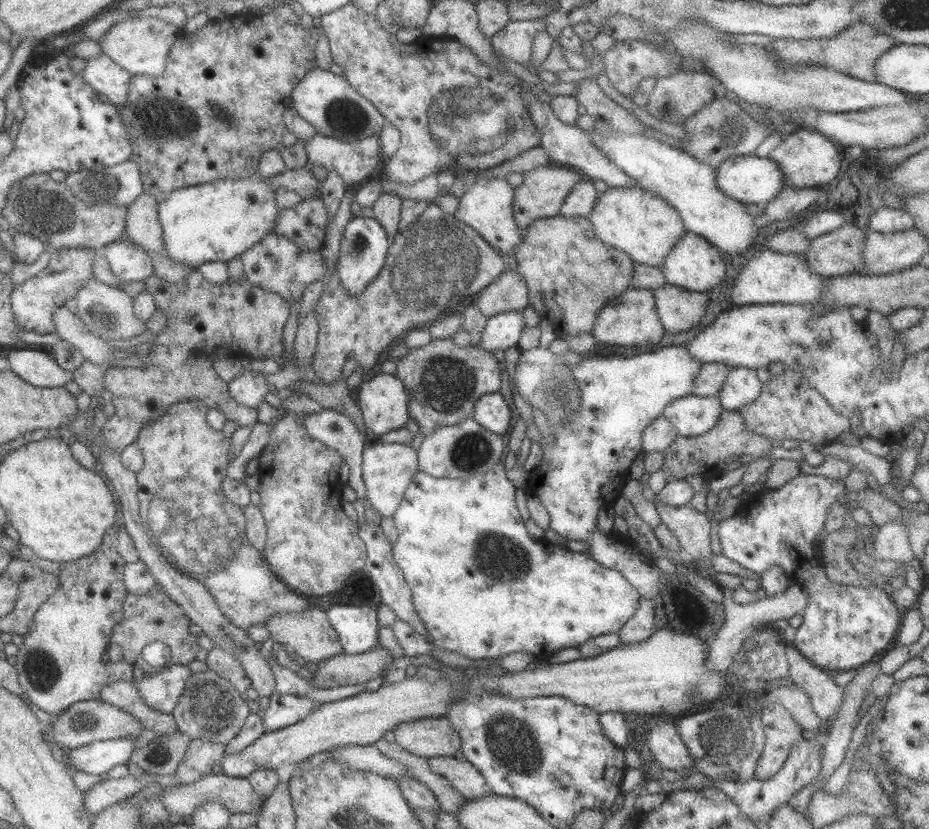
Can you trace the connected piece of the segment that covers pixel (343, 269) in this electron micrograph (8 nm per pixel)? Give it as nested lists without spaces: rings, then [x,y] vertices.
[[[359,216],[347,221],[335,265],[338,281],[346,293],[358,295],[377,276],[383,268],[389,246],[387,233],[377,219]]]

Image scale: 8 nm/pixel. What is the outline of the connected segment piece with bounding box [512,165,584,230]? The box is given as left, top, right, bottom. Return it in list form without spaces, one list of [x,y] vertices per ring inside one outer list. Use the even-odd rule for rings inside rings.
[[[549,166],[535,168],[523,174],[523,182],[514,190],[512,202],[512,215],[517,228],[524,230],[534,220],[549,218],[559,214],[559,209],[565,197],[571,192],[573,187],[583,180],[579,172],[564,170],[561,166]]]

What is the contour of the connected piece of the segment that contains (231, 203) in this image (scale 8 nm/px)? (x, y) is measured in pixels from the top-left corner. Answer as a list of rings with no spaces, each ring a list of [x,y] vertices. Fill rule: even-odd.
[[[256,175],[243,180],[215,180],[196,186],[176,189],[158,203],[158,221],[162,228],[163,248],[173,262],[196,268],[207,262],[229,262],[257,245],[261,238],[274,230],[280,209],[275,205],[275,195],[264,178]]]

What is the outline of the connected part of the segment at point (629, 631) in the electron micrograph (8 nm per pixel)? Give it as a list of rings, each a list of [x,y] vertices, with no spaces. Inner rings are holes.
[[[639,599],[639,607],[635,611],[635,615],[625,622],[625,625],[617,632],[619,635],[619,643],[621,645],[643,643],[647,637],[651,637],[655,631],[654,600]]]

